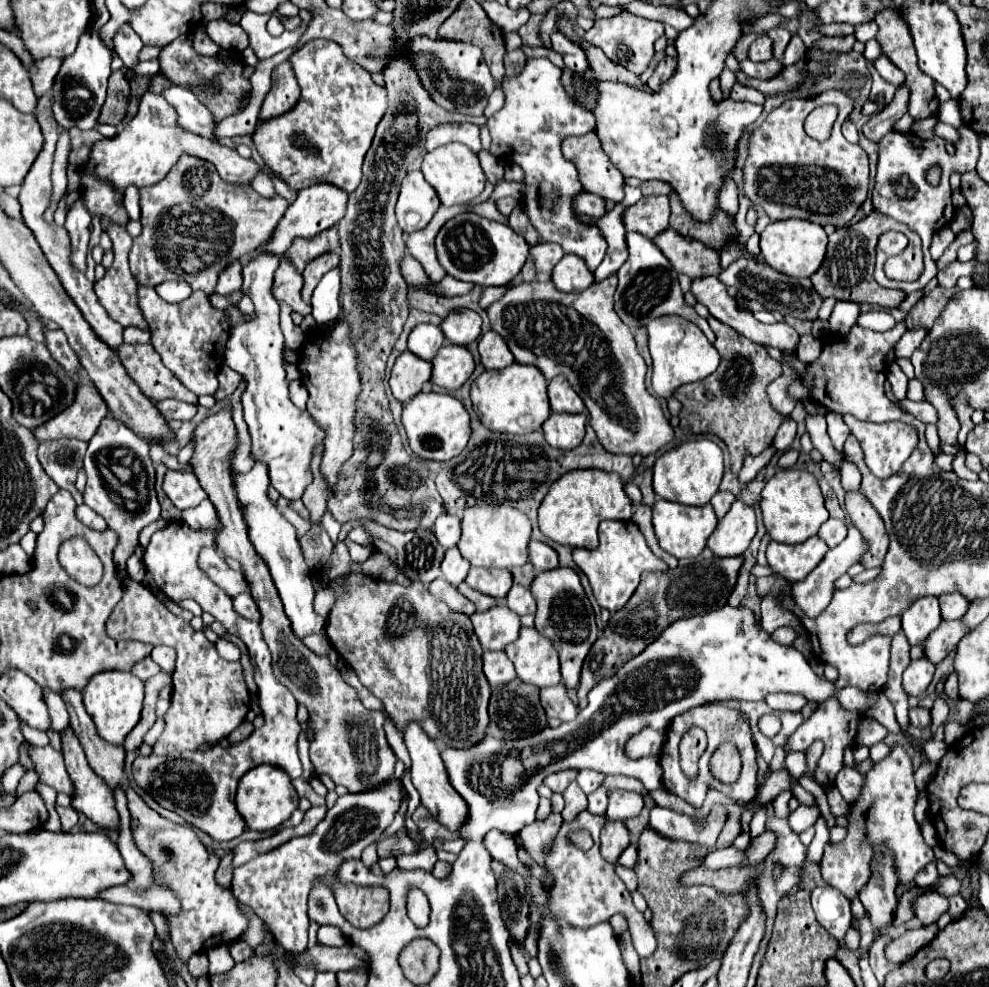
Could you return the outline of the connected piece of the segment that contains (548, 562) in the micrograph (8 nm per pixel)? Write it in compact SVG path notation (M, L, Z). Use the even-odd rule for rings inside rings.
M530 542L528 544L528 558L530 558L530 564L538 572L552 570L558 566L558 554L548 544L542 544L542 542Z

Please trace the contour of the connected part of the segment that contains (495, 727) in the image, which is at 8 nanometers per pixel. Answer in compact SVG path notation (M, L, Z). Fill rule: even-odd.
M514 678L512 682L492 690L490 726L488 726L488 734L492 738L516 740L516 738L524 738L524 736L534 736L536 732L546 728L546 722L548 722L548 718L540 704L540 690L536 686L526 684L520 678Z

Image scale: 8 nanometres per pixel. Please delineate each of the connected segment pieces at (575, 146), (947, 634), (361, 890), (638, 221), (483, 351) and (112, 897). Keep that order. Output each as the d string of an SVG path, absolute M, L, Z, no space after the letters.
M594 132L566 138L562 142L562 152L576 164L584 190L598 194L608 202L620 202L624 198L624 176L602 152Z
M942 620L940 626L932 632L932 636L928 636L928 640L924 640L924 656L932 664L938 664L948 652L952 652L956 648L956 644L960 642L960 638L966 632L968 630L960 620L956 620L956 622Z
M332 884L342 916L354 928L376 926L389 910L389 892L384 887Z
M644 196L624 214L626 230L640 232L650 240L664 232L664 228L668 228L668 220L670 220L668 196Z
M492 330L482 334L482 338L478 342L478 352L480 352L482 364L486 370L500 370L514 362L514 356L508 350L504 338Z
M114 788L114 796L116 796L116 810L120 814L118 820L118 850L126 862L126 868L132 872L132 880L124 886L116 886L112 888L112 892L102 892L98 898L104 898L108 902L114 904L128 904L128 906L136 906L142 910L150 910L150 912L160 912L166 916L178 916L180 914L180 900L178 896L172 892L172 888L168 888L166 884L156 882L154 872L152 872L152 862L148 858L142 856L140 850L136 850L136 844L132 842L132 830L130 830L130 812L126 808L126 796L124 796L124 788Z

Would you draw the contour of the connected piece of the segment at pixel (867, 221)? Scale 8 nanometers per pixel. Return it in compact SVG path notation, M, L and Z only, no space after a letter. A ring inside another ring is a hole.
M872 210L870 216L860 220L858 224L838 228L834 234L828 236L828 250L824 256L824 264L810 276L816 292L822 298L834 296L836 300L848 300L856 304L878 304L896 308L904 300L904 292L900 290L888 290L876 284L872 272L874 272L874 248L878 244L880 234L886 230L908 230L904 224L884 216L882 212Z

